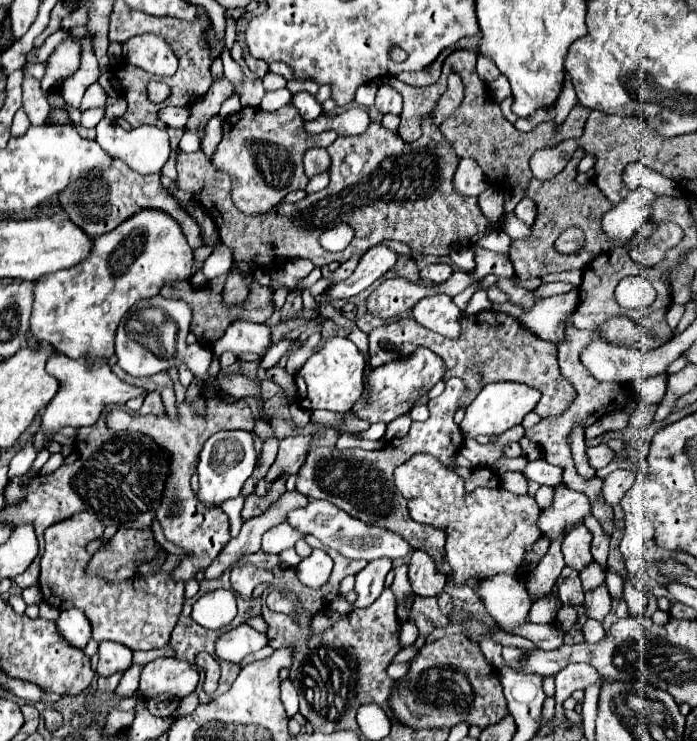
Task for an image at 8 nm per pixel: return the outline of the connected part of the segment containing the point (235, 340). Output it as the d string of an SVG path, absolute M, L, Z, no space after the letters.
M235 320L227 332L213 342L213 356L221 356L223 352L233 352L235 356L241 354L265 354L271 346L271 328L265 324L255 324L247 320Z

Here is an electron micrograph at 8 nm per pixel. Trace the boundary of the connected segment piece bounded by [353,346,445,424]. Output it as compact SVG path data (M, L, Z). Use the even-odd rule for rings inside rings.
M419 346L413 354L391 360L391 362L379 366L379 368L375 368L367 378L369 394L363 394L355 402L353 412L367 422L371 420L371 424L373 422L391 422L393 418L409 412L411 400L415 400L417 394L421 394L425 390L431 390L435 386L435 382L439 382L443 376L445 376L443 358L433 354L433 350L429 350L425 346Z

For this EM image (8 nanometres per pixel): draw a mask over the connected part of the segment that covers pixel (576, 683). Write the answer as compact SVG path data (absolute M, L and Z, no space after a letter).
M569 664L563 670L559 670L555 674L555 684L557 684L557 692L555 692L555 700L557 706L561 706L561 702L565 698L571 696L573 690L577 688L589 688L593 684L597 684L597 680L601 680L601 674L587 664Z

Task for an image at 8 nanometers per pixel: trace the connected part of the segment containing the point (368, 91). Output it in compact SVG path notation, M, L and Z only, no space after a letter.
M372 81L368 84L364 84L357 89L355 101L361 106L369 108L375 104L377 91L378 85L376 82Z

